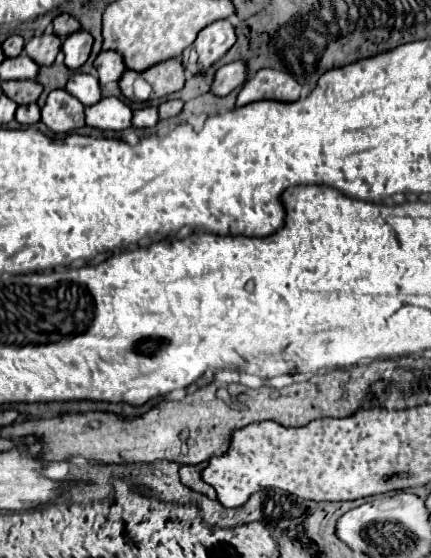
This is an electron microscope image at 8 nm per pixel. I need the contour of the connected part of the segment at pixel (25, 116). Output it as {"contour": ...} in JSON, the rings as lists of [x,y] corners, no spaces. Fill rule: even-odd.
{"contour":[[[30,103],[30,105],[20,105],[16,109],[16,119],[22,125],[34,125],[40,121],[40,107],[38,103]]]}

